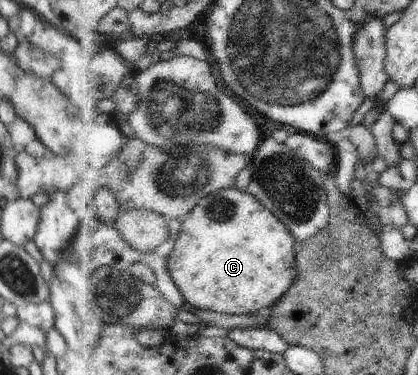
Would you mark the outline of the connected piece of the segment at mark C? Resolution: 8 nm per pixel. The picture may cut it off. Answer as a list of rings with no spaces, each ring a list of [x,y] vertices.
[[[226,188],[222,191],[210,194],[200,202],[200,205],[182,221],[180,237],[176,245],[172,247],[170,269],[175,283],[184,295],[186,301],[208,311],[223,314],[252,314],[258,313],[264,307],[274,307],[291,289],[299,279],[300,270],[298,265],[299,241],[295,239],[293,231],[273,211],[270,211],[255,195],[247,190],[240,191],[238,188]]]

